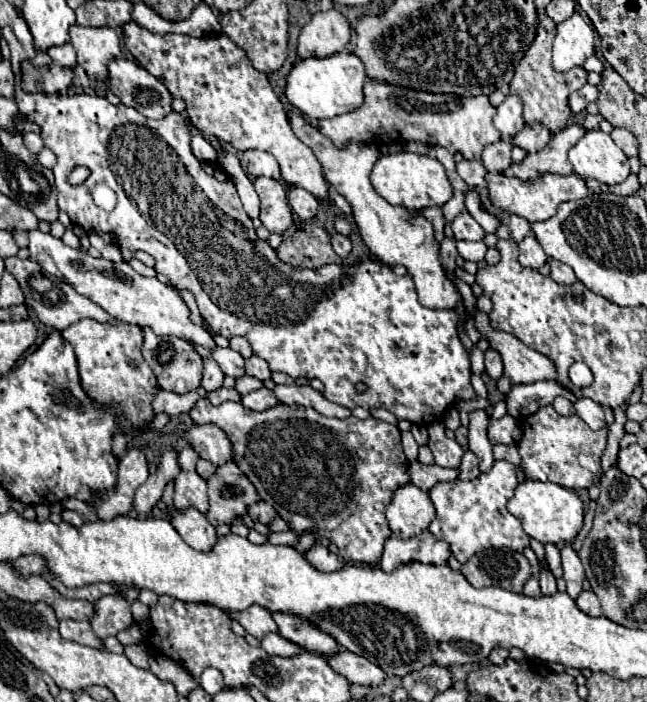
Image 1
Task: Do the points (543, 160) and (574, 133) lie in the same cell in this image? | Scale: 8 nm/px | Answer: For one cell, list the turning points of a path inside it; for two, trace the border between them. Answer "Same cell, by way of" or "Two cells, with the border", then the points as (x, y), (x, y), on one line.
Same cell, by way of (562, 146)

